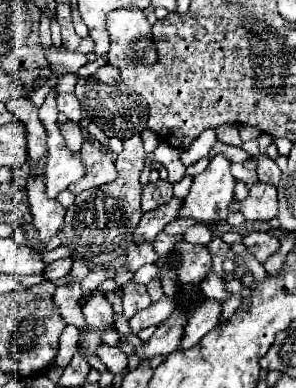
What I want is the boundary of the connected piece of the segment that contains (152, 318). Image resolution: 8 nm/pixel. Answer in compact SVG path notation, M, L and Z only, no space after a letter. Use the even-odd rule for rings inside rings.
M161 297L157 303L151 303L147 309L135 313L135 317L129 321L129 325L135 333L149 325L161 325L175 309L177 309L177 305L175 305L173 297Z

